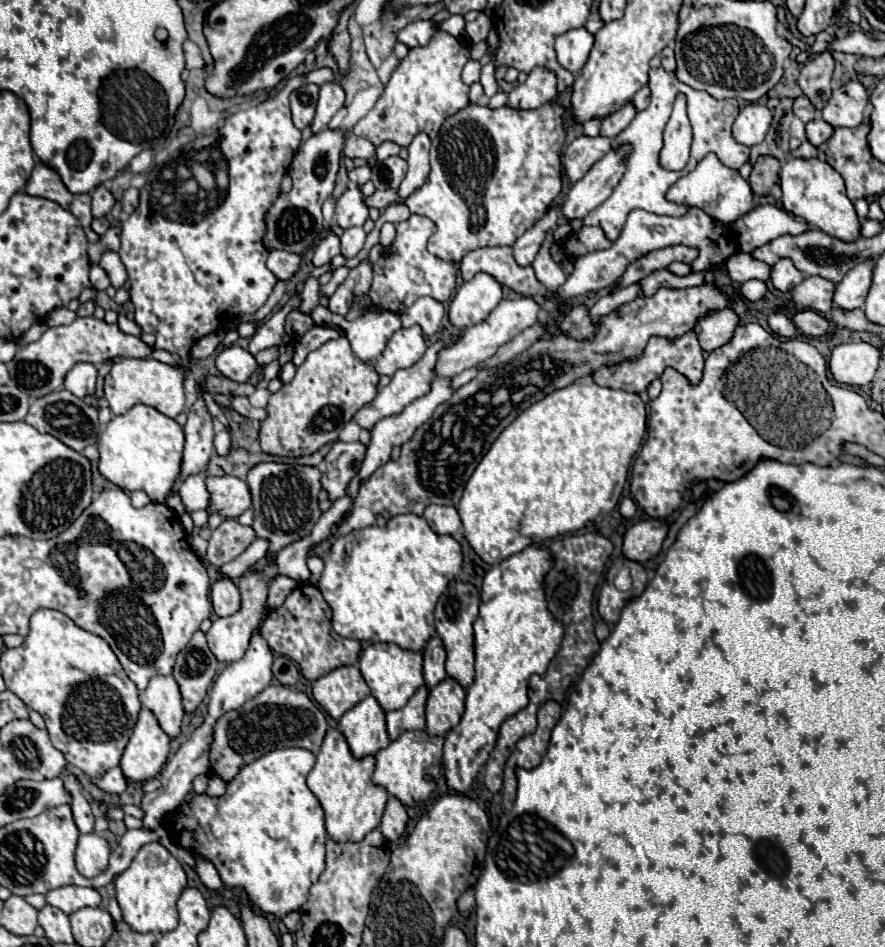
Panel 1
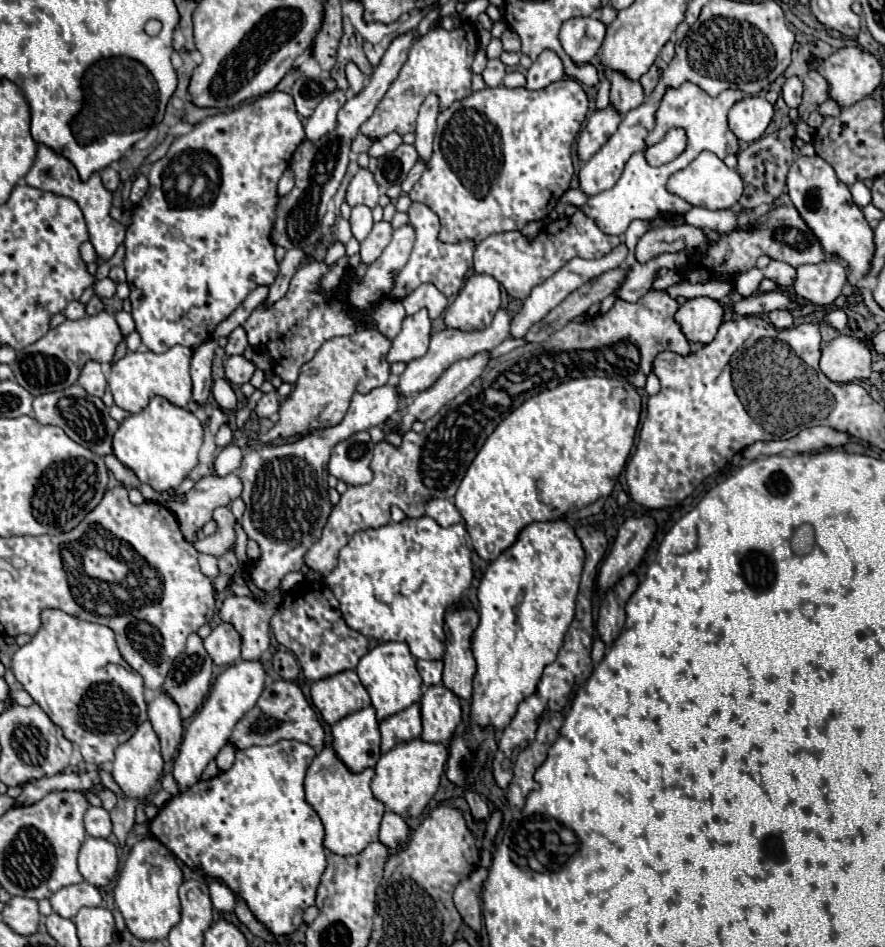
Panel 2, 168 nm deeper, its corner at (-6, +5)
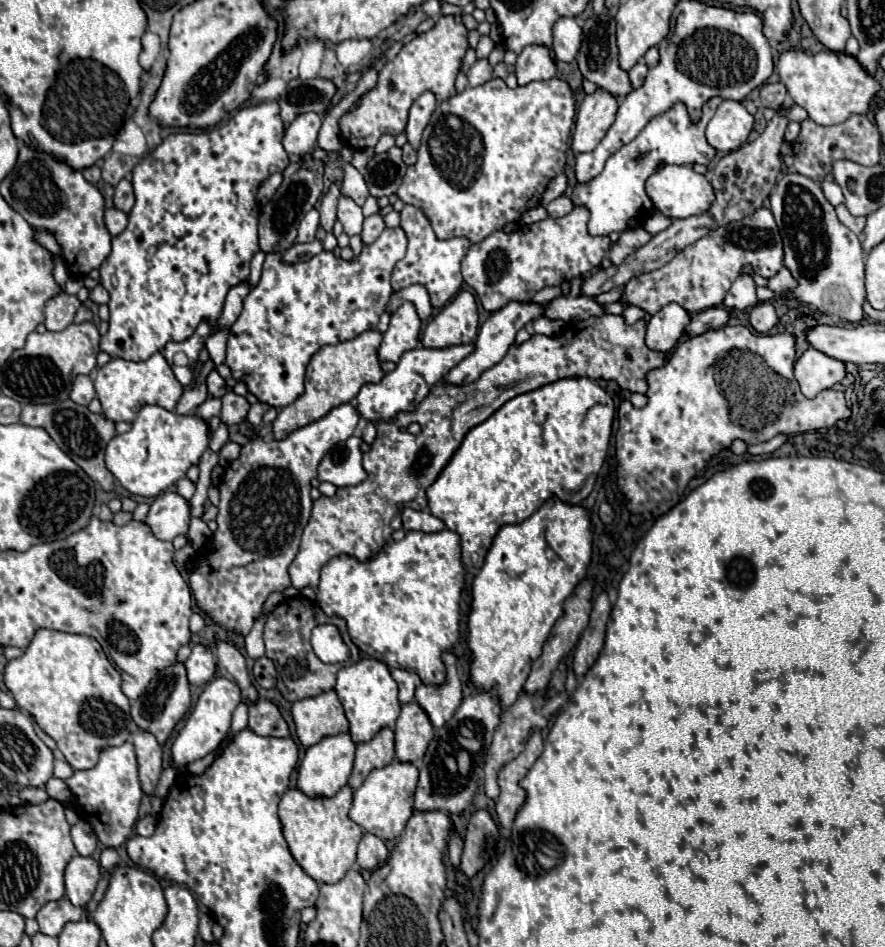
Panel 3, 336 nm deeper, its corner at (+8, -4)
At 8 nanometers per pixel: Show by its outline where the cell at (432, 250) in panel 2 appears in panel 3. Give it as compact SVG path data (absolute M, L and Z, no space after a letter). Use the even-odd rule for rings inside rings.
M404 206L402 208L402 230L408 238L408 252L402 260L396 262L392 272L392 288L406 288L410 284L424 284L430 294L430 304L434 308L442 308L448 304L448 300L458 292L462 286L462 274L460 274L460 262L470 248L468 238L450 238L450 240L438 240L430 220L424 216L424 212L416 206Z

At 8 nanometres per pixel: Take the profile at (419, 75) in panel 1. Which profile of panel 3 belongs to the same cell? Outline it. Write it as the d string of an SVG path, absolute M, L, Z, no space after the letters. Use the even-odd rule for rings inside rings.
M440 16L428 32L418 34L414 40L404 44L398 56L380 68L378 84L358 98L354 110L342 114L338 122L344 142L360 150L366 146L376 146L378 138L386 132L398 136L406 128L408 110L412 102L424 90L432 90L438 102L446 100L448 96L454 96L456 94L454 80L460 70L466 48L468 48L468 30L462 24L462 20L458 16ZM390 82L394 84L392 88Z

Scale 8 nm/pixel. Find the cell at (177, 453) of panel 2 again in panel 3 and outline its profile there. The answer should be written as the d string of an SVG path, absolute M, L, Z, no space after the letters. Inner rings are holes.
M144 406L132 422L132 430L110 440L106 448L106 468L128 492L138 496L158 496L174 486L176 480L184 478L190 466L198 464L208 442L210 426L204 418L196 414L180 416L160 406Z

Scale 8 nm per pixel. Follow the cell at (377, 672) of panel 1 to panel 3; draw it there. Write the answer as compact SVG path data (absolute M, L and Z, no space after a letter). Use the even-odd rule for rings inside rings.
M364 658L352 666L346 666L338 672L336 686L334 686L342 706L344 714L350 722L348 734L352 742L362 744L372 740L382 728L394 728L396 718L400 714L400 702L396 696L396 682L390 676L390 670L384 662L376 658Z

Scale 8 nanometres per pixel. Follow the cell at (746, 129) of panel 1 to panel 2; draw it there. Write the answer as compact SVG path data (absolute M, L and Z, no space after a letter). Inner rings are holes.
M760 95L744 97L738 101L728 115L730 129L740 141L752 143L760 139L774 117L774 107Z

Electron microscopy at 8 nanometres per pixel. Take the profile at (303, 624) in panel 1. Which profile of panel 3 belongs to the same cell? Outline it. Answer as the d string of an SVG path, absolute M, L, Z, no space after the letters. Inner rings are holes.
M290 598L280 602L272 614L266 620L264 626L264 644L266 644L266 656L274 662L278 672L276 688L288 702L298 702L304 698L314 698L322 692L328 692L336 684L336 674L340 666L344 664L324 664L310 646L310 632L316 624L336 624L346 640L346 644L352 646L350 636L346 632L346 622L338 616L326 616L322 608L306 598Z

